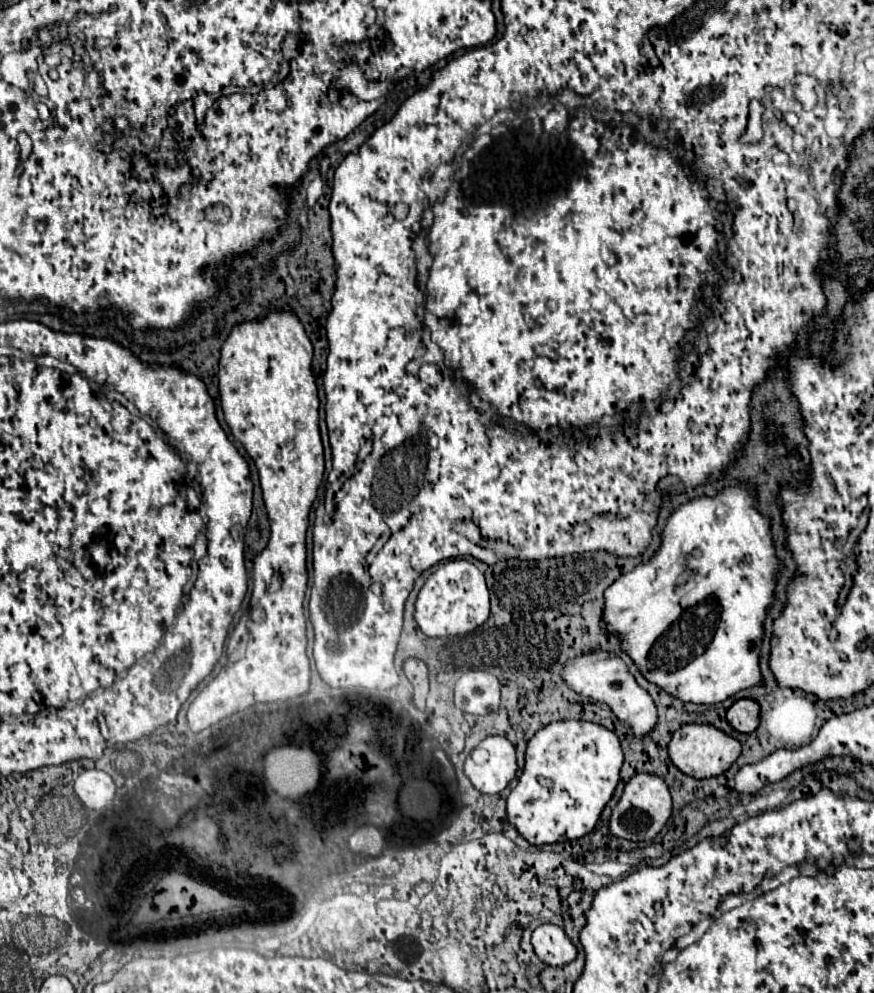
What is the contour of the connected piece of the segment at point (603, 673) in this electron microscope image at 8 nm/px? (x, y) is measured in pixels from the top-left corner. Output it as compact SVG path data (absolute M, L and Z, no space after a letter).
M594 649L590 653L578 655L576 659L568 659L564 663L562 677L574 693L606 703L614 711L614 715L632 729L632 735L646 735L654 729L658 721L654 701L650 693L636 683L636 679L628 671L628 665L616 653Z

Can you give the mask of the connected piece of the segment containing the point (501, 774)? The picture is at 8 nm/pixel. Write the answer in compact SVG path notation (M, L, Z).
M486 737L464 763L470 783L486 795L496 795L516 777L516 751L506 737Z

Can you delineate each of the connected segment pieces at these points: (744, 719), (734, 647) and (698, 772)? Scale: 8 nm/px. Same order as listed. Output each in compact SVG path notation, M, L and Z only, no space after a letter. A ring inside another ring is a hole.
M740 699L728 709L726 717L736 731L752 733L760 721L760 705L754 699Z
M734 483L724 487L720 493L716 493L714 497L702 495L702 497L694 497L688 503L680 505L668 519L666 519L666 527L662 531L662 545L660 549L654 553L654 557L648 563L640 563L634 571L622 575L614 585L610 585L610 589L606 589L606 625L610 625L610 631L618 633L622 639L622 647L624 651L634 659L634 663L638 665L638 669L642 671L642 675L650 681L656 683L658 687L662 687L664 691L668 691L670 695L682 699L682 701L690 701L690 703L720 703L732 695L736 695L740 689L748 689L754 687L762 681L762 673L760 673L760 641L764 637L764 619L768 615L768 609L774 603L774 589L776 589L776 577L782 569L780 559L776 557L776 549L774 549L774 539L770 533L772 527L772 519L764 513L758 511L758 499L756 499L756 489L752 489L748 483ZM720 503L726 503L730 507L730 513L720 521L716 519L716 507Z
M690 723L680 727L670 745L668 745L668 753L672 763L686 775L696 777L696 779L708 779L714 775L722 775L724 771L730 769L730 765L740 757L742 753L742 745L738 739L726 735L724 731L716 729L714 725L698 725L698 723Z

